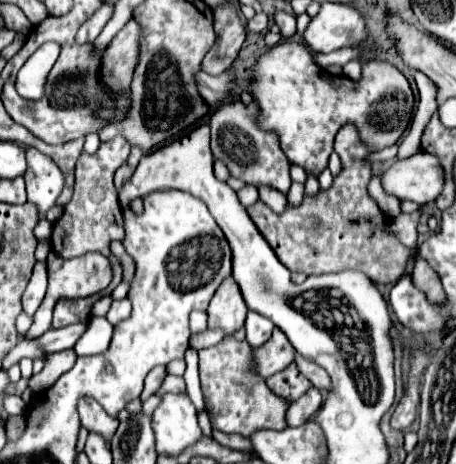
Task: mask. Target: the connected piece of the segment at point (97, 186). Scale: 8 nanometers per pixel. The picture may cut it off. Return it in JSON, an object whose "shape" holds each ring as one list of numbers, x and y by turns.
{"shape":[[120,135,114,137,108,143,102,143,100,149,94,155,82,153,76,163,76,183,74,183,74,195,68,205,64,205,62,217,52,227,52,247,60,257,80,257,90,251,98,251,104,257,110,259,112,265,112,281,106,287,108,293,122,281,122,269,118,259,110,253,110,243,114,240,124,239,124,227,122,227,122,209,118,203,118,193,114,187,114,171,128,159,130,143,122,139]]}

